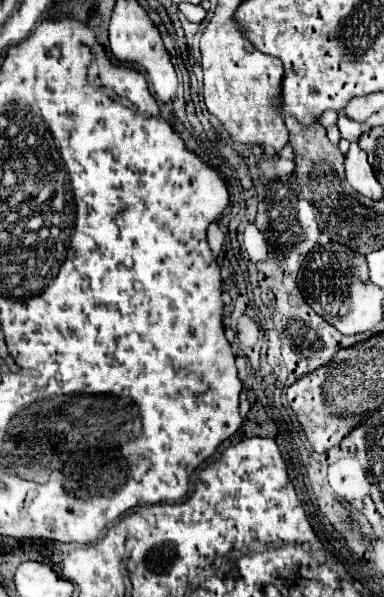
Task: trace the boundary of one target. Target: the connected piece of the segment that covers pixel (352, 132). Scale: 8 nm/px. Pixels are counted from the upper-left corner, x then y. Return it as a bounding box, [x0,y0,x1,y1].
[338,110,362,142]

